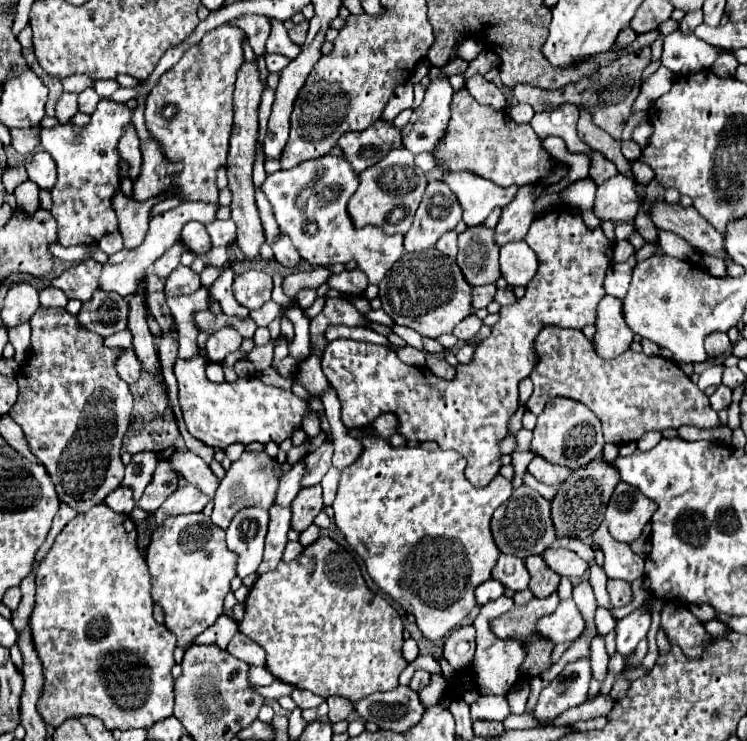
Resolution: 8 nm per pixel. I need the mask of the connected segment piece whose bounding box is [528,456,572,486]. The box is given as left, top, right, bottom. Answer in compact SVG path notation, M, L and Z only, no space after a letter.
M536 456L530 466L528 466L528 472L538 480L538 482L544 482L544 484L552 484L552 486L560 486L572 470L568 468L562 468L558 464L552 464L548 460L544 460L542 456Z

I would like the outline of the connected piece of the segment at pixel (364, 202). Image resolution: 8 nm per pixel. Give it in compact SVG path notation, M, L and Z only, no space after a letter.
M408 150L390 152L378 164L360 172L360 188L348 202L348 214L356 226L382 226L388 234L406 234L412 226L414 212L426 190L426 176L414 164L414 154Z

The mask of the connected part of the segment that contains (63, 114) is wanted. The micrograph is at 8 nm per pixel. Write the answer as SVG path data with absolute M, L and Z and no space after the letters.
M64 92L56 104L56 118L60 124L70 124L72 116L78 112L78 96Z

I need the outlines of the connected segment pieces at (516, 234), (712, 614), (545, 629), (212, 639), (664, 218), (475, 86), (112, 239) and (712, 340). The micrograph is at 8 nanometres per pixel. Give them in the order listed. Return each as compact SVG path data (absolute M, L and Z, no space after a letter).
M536 184L520 186L512 202L502 210L500 222L496 226L496 240L500 246L514 240L524 240L524 236L528 234L528 228L534 220L534 190Z
M692 604L692 606L690 606L690 612L692 612L698 620L702 620L702 622L708 622L708 620L714 620L714 618L716 618L716 610L714 610L710 604L700 604L700 606Z
M560 600L558 608L552 614L546 614L538 618L536 630L540 638L550 640L552 644L572 642L576 640L584 630L584 618L580 610L576 608L574 600Z
M222 613L222 616L216 620L216 624L212 624L206 632L202 632L200 636L196 636L194 644L218 644L220 648L226 648L228 642L232 640L232 636L240 630L240 624Z
M666 202L654 204L652 222L658 230L670 230L678 234L702 254L718 254L724 248L724 238L692 206L682 208L680 204L670 206Z
M474 76L472 80L468 80L466 84L466 90L478 100L478 104L482 106L490 106L494 110L504 110L506 108L506 96L504 92L492 84L492 82L486 82L484 76Z
M108 234L108 236L104 236L102 240L100 240L100 248L110 256L112 252L118 252L120 248L122 248L124 244L122 244L122 236L120 234Z
M714 332L714 334L708 336L708 340L706 340L706 352L708 352L708 356L712 356L712 358L722 356L724 352L728 352L728 348L730 348L730 340L728 340L728 336L722 334L722 332Z

